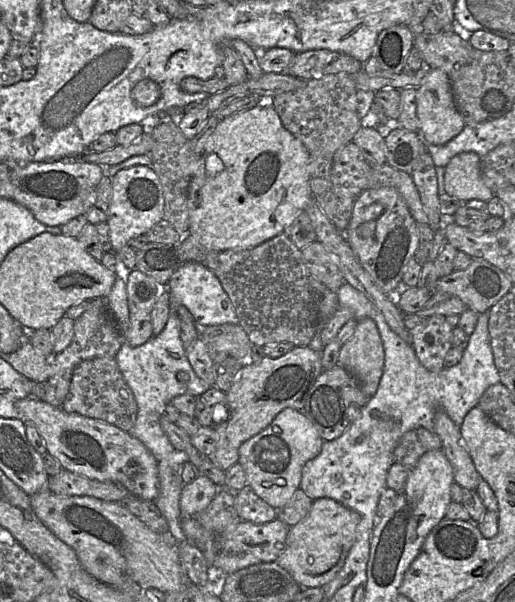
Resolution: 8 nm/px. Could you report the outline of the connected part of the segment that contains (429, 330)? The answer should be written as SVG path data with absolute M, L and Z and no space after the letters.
M443 315L430 316L425 323L410 330L415 354L427 370L443 370L445 356L453 346L452 330Z

